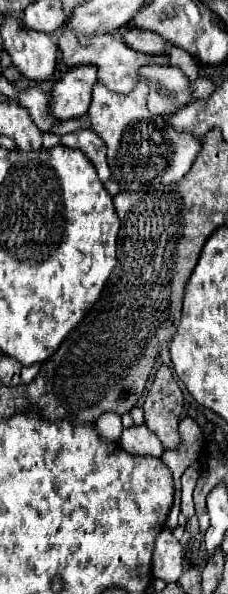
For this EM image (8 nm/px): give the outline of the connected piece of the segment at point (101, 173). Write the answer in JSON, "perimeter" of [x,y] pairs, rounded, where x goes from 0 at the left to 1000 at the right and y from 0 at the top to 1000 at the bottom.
{"perimeter":[[[351,215],[333,222],[272,229],[272,242],[298,246],[298,249],[333,249],[333,253],[368,256],[404,269],[404,276],[430,290],[430,300],[447,306],[482,303],[482,286],[474,286],[474,276],[465,276],[465,246],[456,246],[447,232],[430,232],[430,226]]]}

